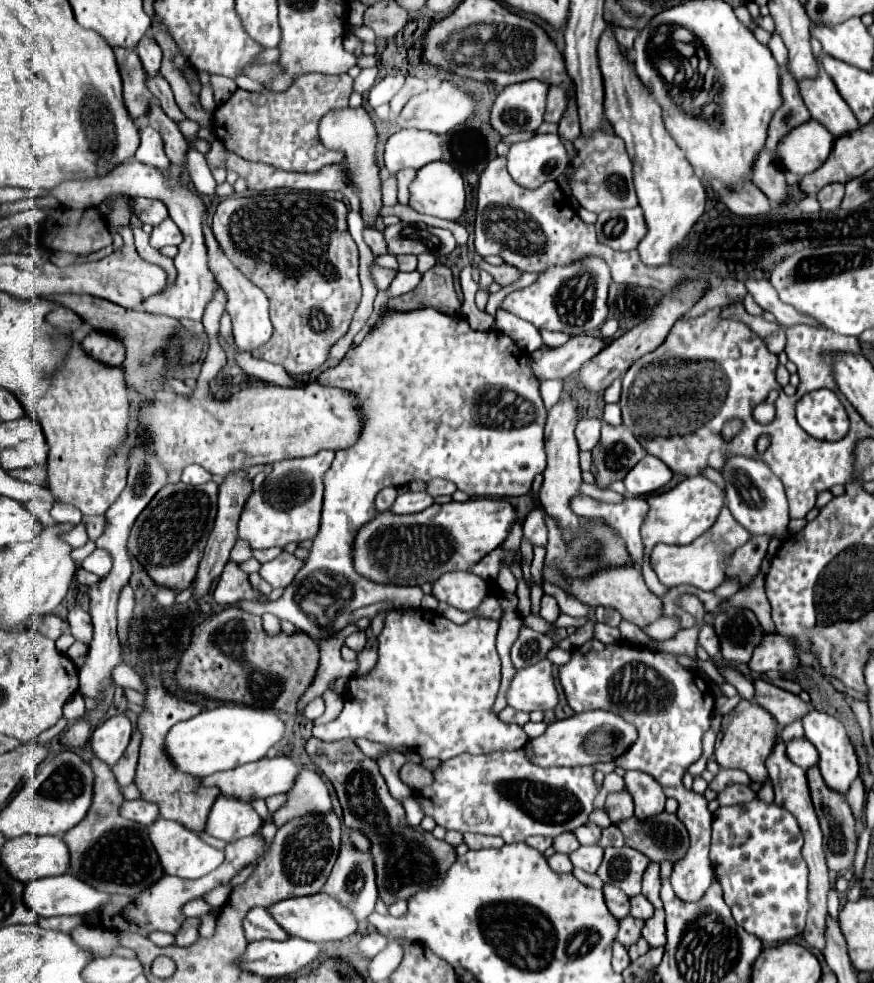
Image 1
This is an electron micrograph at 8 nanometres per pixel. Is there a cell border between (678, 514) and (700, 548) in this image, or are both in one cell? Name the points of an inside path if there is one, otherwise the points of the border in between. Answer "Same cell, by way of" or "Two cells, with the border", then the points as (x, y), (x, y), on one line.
Two cells, with the border (654, 549), (658, 542), (673, 545), (690, 544), (690, 542), (699, 538), (714, 525), (722, 509)

